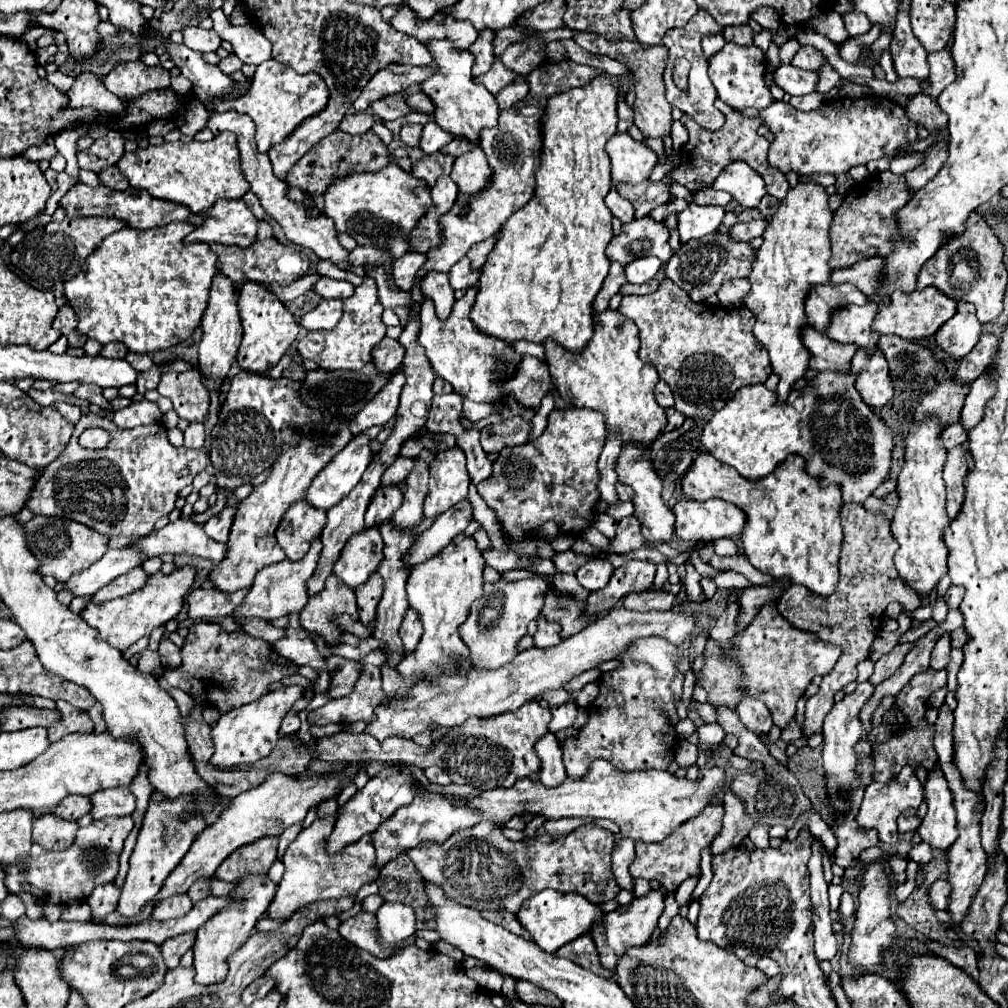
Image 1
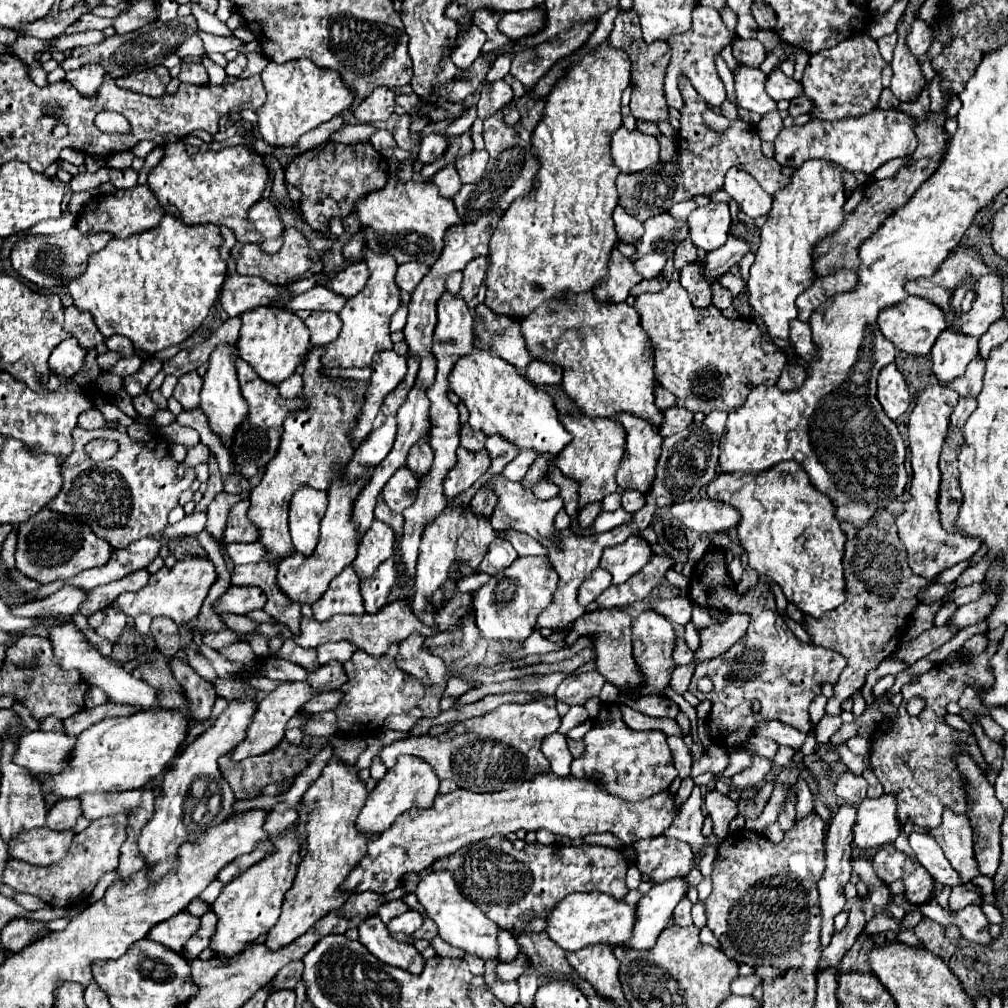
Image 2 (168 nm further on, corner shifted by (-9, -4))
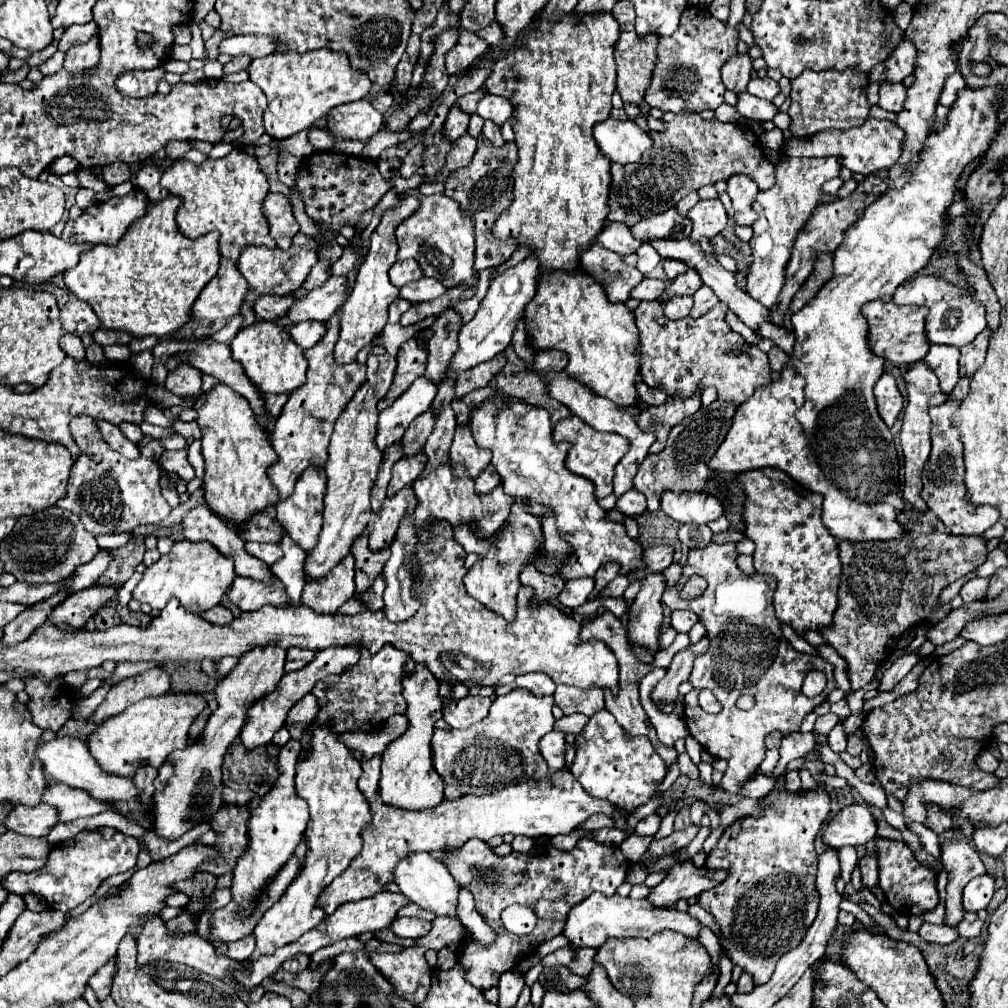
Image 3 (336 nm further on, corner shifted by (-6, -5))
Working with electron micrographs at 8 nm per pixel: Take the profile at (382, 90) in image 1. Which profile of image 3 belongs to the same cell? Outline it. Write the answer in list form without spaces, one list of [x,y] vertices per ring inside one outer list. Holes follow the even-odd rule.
[[[369,100],[341,104],[329,112],[329,130],[333,138],[349,138],[365,142],[381,130],[385,116],[373,108]]]

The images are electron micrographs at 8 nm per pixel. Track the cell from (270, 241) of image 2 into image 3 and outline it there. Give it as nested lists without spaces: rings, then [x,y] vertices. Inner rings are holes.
[[[267,194],[263,202],[263,216],[269,224],[269,234],[281,250],[291,246],[293,234],[299,232],[299,224],[291,212],[291,204],[283,194]]]

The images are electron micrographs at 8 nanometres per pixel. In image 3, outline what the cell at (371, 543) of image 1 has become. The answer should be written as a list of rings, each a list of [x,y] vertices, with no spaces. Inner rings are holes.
[[[411,486],[401,490],[395,498],[385,498],[381,510],[371,514],[371,520],[369,520],[369,526],[367,526],[367,530],[369,530],[369,550],[379,552],[393,542],[397,526],[399,526],[401,518],[407,514],[409,500],[411,500],[411,512],[413,512],[413,506],[417,504],[417,500],[415,500],[415,494],[413,494]]]

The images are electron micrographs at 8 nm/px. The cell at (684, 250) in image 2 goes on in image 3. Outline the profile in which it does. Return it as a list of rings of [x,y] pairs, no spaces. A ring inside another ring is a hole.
[[[667,258],[667,260],[663,260],[663,268],[665,268],[667,278],[669,278],[669,280],[673,280],[673,278],[677,278],[679,274],[683,274],[683,272],[687,270],[687,264],[685,264],[685,262],[681,262],[681,260]]]

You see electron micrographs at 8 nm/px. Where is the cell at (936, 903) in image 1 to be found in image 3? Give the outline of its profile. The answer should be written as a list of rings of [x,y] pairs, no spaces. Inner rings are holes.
[[[987,874],[981,878],[973,878],[963,890],[963,910],[979,912],[987,908],[991,896],[993,896],[993,878]]]

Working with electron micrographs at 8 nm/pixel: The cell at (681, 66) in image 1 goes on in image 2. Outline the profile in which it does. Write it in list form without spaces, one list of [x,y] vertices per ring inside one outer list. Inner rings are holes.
[[[680,77],[680,91],[684,97],[684,107],[680,109],[680,131],[678,131],[678,157],[672,161],[658,161],[652,169],[644,169],[644,173],[618,175],[618,193],[620,205],[638,221],[646,221],[660,213],[666,213],[674,203],[692,199],[696,195],[712,195],[724,185],[724,175],[730,167],[738,167],[750,173],[766,193],[774,193],[786,187],[790,181],[782,175],[782,167],[774,159],[766,159],[760,151],[760,137],[756,127],[746,121],[732,121],[724,133],[710,129],[702,113],[706,111],[704,99],[692,89],[686,77]]]

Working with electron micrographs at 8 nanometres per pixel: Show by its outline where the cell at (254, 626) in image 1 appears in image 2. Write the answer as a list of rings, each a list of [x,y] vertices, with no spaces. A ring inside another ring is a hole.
[[[222,613],[220,615],[220,619],[224,621],[224,625],[228,627],[228,629],[232,629],[232,631],[236,631],[236,633],[242,633],[242,635],[250,635],[250,633],[254,633],[256,631],[256,621],[252,621],[250,617],[246,617],[246,615],[234,615],[234,613]]]

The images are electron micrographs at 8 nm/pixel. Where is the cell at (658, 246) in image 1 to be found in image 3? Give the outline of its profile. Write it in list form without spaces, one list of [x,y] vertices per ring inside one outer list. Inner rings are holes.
[[[675,208],[657,214],[653,218],[641,220],[631,228],[633,236],[641,242],[651,242],[651,240],[683,240],[689,238],[691,234],[691,222],[687,216],[677,214]]]

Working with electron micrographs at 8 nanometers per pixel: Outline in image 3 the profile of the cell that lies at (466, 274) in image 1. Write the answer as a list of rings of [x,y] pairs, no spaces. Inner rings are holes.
[[[421,278],[417,282],[411,282],[409,286],[403,286],[399,296],[417,304],[417,302],[427,302],[427,300],[433,300],[437,296],[441,296],[447,288],[443,286],[441,280],[437,278]]]

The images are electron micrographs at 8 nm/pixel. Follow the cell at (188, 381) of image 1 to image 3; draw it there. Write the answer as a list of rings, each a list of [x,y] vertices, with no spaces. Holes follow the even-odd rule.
[[[181,364],[175,372],[169,372],[165,388],[181,398],[201,398],[201,376],[197,368]]]

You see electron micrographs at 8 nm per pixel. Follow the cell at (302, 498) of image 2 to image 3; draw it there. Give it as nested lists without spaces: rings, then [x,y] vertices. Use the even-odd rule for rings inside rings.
[[[317,468],[305,470],[295,484],[295,492],[285,502],[277,504],[277,520],[283,524],[285,532],[295,544],[305,552],[317,544],[317,534],[321,532],[321,510],[323,510],[323,492],[325,492],[325,472]]]

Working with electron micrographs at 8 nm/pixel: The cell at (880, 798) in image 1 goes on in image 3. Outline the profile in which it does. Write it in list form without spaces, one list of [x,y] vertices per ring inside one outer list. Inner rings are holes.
[[[863,804],[841,808],[823,830],[823,842],[833,848],[865,846],[877,834],[877,822]]]

